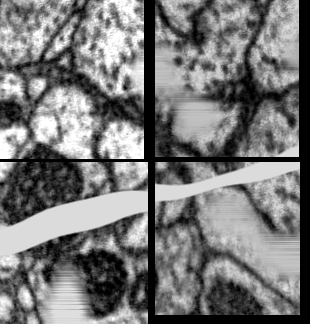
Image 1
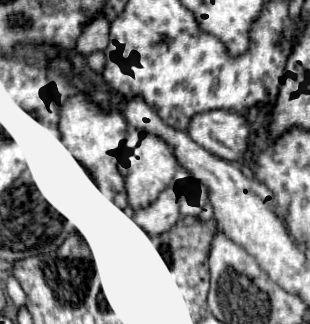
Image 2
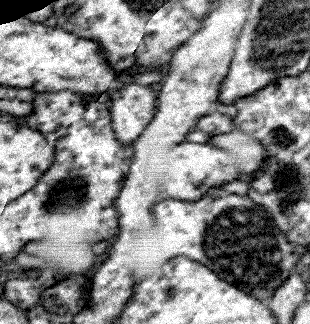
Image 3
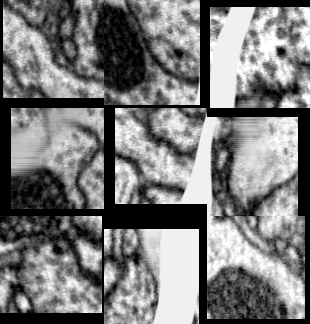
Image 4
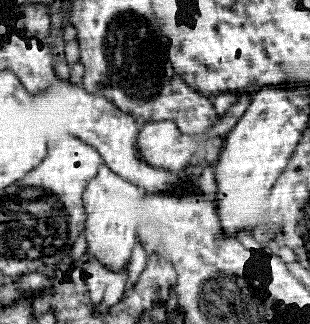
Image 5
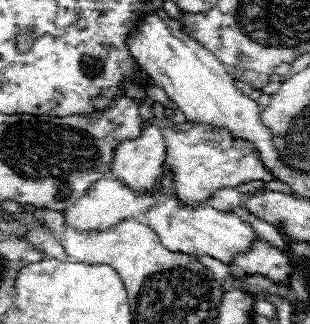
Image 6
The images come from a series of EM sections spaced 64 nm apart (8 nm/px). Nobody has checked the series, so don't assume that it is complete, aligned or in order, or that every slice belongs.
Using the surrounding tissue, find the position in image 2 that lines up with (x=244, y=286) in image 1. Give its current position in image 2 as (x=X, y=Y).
(x=253, y=279)

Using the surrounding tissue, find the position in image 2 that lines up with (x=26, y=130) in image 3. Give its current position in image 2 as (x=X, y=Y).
(x=252, y=43)

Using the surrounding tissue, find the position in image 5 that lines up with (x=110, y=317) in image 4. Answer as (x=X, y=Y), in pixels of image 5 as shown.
(x=127, y=307)

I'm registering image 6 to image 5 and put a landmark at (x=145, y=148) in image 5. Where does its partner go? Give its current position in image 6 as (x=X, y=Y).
(x=139, y=167)

